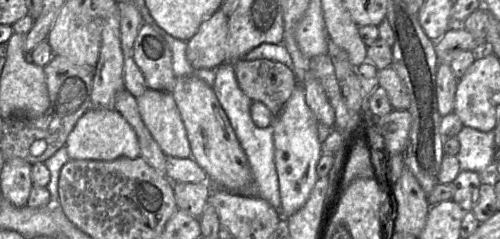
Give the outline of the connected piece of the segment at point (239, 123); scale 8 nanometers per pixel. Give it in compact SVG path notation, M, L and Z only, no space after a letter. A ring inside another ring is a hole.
M223 63L215 69L215 82L212 89L229 118L232 128L247 156L248 164L258 189L257 197L265 199L280 212L281 200L278 174L275 166L273 125L259 128L254 124L250 114L250 107L253 101L240 89L232 64Z

